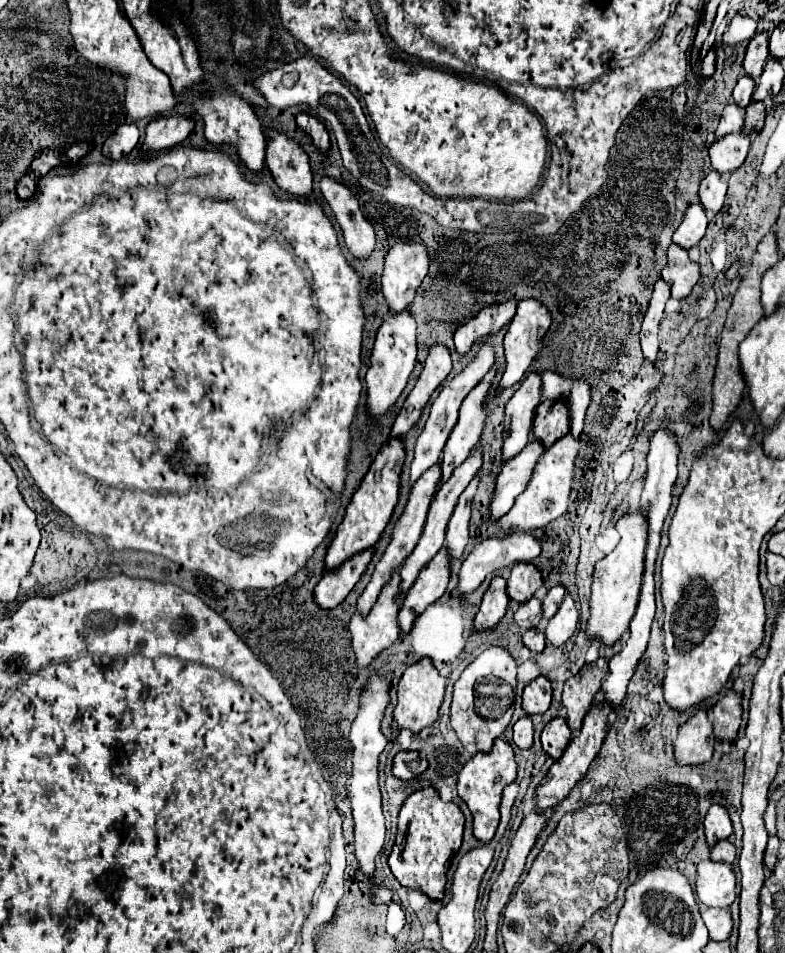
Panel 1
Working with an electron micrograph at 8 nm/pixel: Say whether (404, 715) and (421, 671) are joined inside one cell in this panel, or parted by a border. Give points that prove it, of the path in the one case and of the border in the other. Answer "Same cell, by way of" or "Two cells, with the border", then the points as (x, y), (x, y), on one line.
Same cell, by way of (421, 695)

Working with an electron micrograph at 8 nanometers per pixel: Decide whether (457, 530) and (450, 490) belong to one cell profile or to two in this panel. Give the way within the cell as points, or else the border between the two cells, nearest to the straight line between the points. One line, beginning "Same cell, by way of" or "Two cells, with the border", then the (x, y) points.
Two cells, with the border (444, 546), (446, 528), (454, 513), (454, 508), (458, 503), (460, 494), (464, 492), (470, 480), (479, 473)

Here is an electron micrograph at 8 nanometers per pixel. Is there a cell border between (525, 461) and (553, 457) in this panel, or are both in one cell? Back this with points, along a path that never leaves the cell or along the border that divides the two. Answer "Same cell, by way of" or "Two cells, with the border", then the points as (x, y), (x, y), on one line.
Two cells, with the border (499, 520), (512, 509), (516, 498), (526, 489), (528, 482), (532, 479), (532, 472), (540, 456), (544, 453), (545, 448)

